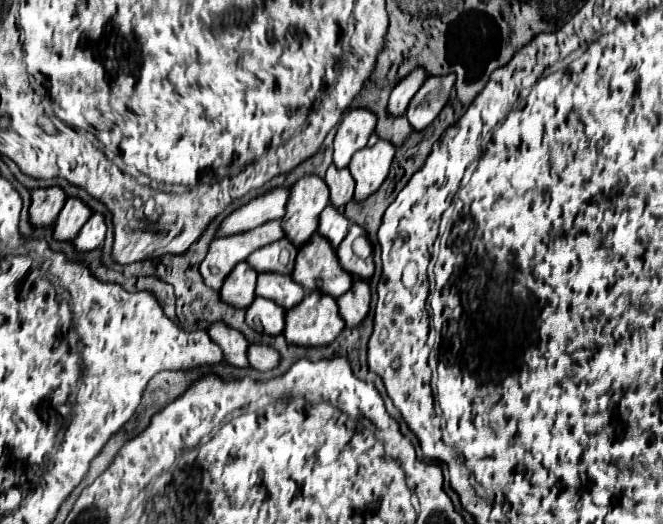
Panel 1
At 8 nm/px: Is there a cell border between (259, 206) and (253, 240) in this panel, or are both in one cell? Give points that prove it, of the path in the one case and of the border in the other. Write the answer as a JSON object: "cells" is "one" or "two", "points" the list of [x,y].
{"cells":"two","points":[[216,236],[227,237],[228,235],[245,234],[246,231],[262,226],[262,223],[281,220]]}

